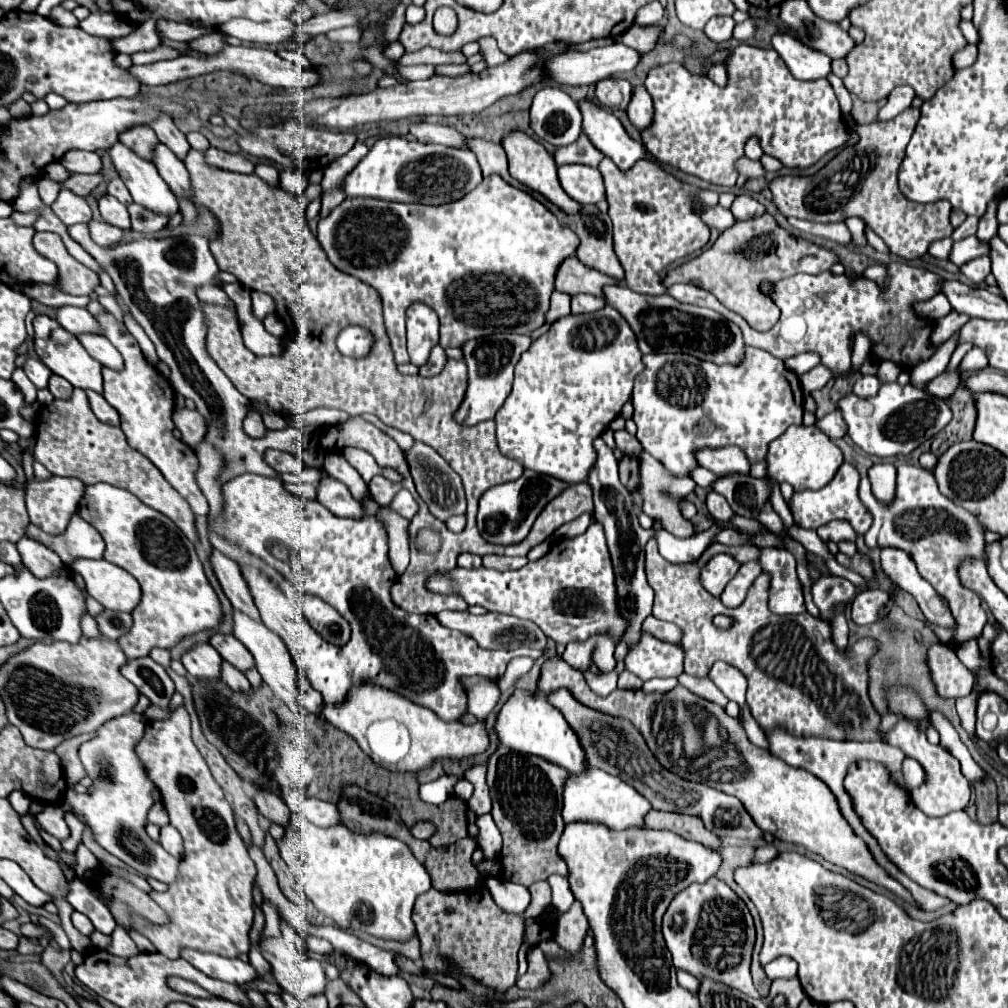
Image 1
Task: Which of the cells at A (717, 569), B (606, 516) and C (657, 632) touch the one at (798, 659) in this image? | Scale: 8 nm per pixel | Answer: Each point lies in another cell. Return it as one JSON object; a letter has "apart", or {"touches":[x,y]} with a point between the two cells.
{"A":{"touches":[705,565]},"B":{"touches":[646,577]},"C":{"touches":[670,622]}}

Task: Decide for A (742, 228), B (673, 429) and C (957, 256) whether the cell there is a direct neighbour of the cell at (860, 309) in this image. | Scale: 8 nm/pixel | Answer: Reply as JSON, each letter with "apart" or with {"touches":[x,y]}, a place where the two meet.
{"A":{"touches":[717,300]},"B":{"touches":[766,351]},"C":"apart"}

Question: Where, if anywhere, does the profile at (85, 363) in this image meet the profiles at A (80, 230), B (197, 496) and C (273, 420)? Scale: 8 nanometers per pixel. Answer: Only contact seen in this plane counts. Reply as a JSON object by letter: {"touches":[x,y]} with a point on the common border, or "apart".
{"A":"apart","B":{"touches":[103,380]},"C":"apart"}

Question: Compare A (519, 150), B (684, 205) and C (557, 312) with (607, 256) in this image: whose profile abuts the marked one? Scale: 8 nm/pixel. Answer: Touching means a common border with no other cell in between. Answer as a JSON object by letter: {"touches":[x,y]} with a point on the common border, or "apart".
{"A":{"touches":[563,209]},"B":{"touches":[613,247]},"C":"apart"}

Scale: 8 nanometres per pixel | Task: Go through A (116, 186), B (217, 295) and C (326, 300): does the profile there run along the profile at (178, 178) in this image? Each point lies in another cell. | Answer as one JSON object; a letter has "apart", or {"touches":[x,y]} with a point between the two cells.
{"A":"apart","B":"apart","C":{"touches":[189,178]}}

